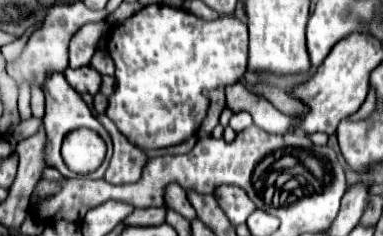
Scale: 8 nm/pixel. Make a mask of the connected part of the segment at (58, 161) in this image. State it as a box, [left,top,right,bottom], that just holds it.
[44,73,110,179]

